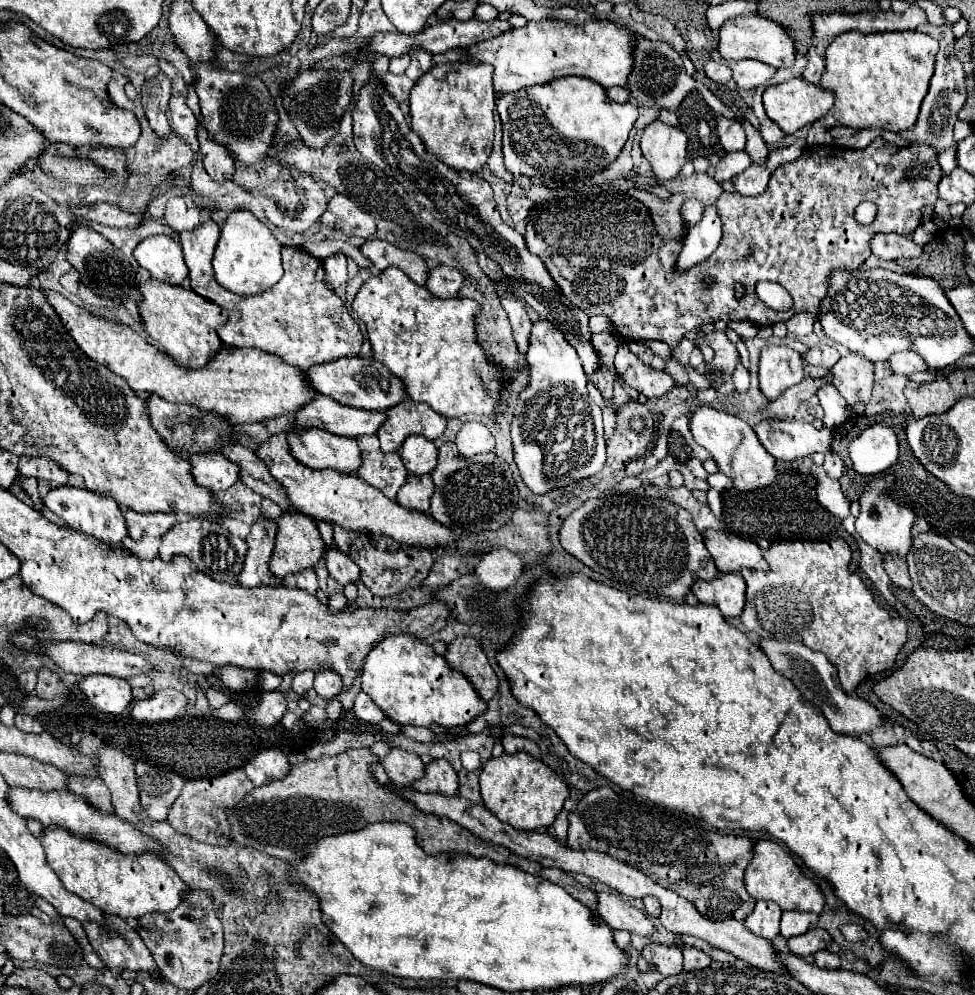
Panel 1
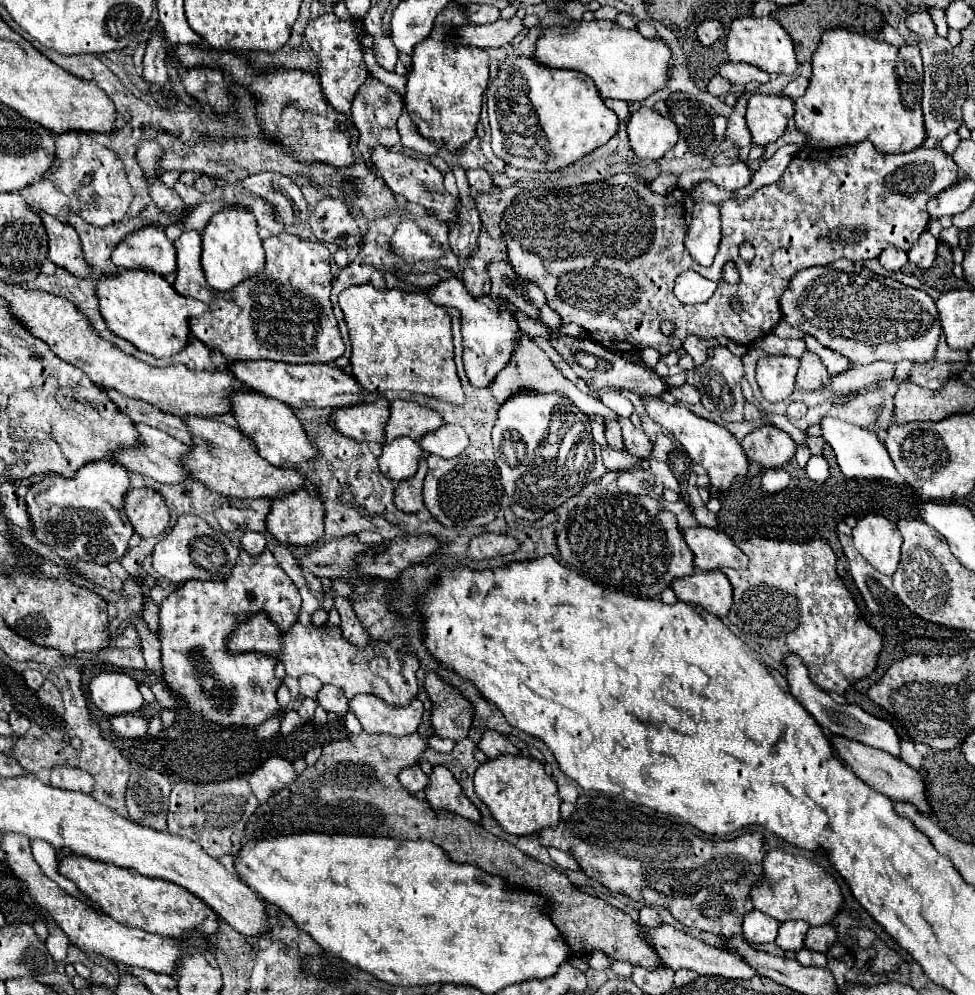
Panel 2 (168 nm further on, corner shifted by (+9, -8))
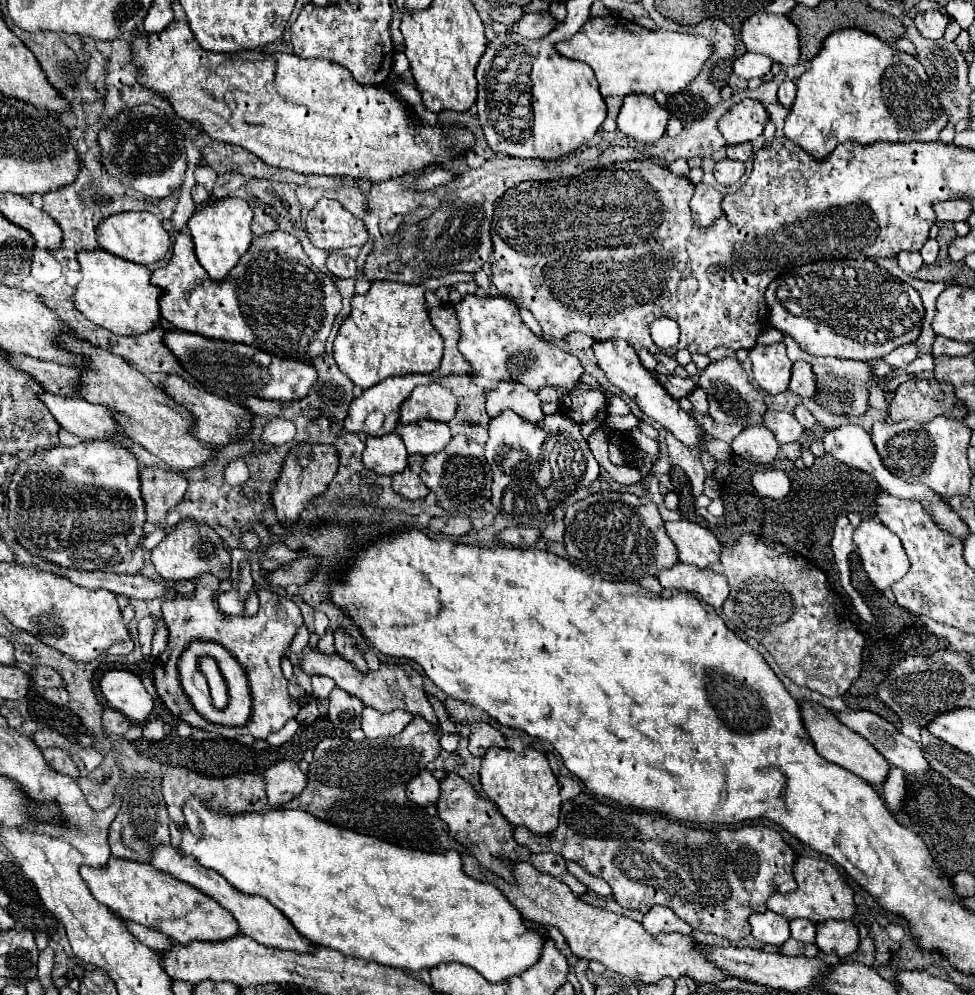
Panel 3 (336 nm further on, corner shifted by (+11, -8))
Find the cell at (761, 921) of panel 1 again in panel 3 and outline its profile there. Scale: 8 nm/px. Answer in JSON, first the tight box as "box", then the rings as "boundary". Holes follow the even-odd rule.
{"box":[750,910,790,946],"boundary":[[[766,910],[764,914],[752,914],[750,926],[752,926],[752,936],[764,944],[778,944],[780,946],[790,938],[788,918],[774,914],[770,910]]]}

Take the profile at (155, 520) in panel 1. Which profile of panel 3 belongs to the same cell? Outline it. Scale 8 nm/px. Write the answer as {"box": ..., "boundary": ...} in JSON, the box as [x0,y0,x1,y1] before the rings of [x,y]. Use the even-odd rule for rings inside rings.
{"box":[140,468,188,524],"boundary":[[[144,468],[140,472],[142,500],[146,504],[146,522],[158,524],[182,500],[188,482],[176,472]]]}

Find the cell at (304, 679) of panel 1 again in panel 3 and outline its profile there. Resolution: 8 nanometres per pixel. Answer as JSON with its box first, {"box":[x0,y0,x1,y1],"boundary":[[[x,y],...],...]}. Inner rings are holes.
{"box":[312,676,336,698],"boundary":[[[312,676],[312,692],[314,696],[320,696],[320,698],[328,698],[328,694],[336,688],[334,680],[332,678],[326,678],[326,676]]]}

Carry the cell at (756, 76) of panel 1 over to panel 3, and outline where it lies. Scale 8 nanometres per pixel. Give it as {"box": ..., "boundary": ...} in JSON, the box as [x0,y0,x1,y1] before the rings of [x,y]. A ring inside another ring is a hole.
{"box":[734,52,772,80],"boundary":[[[746,52],[744,56],[736,58],[734,60],[734,74],[744,78],[744,80],[750,80],[750,78],[764,78],[772,68],[772,60],[768,60],[766,56],[760,56],[760,54],[752,54],[752,52]]]}

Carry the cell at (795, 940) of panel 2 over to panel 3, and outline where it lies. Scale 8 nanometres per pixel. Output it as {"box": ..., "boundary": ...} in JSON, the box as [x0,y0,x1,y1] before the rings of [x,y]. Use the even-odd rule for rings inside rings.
{"box":[790,918,816,944],"boundary":[[[804,918],[790,920],[790,938],[800,940],[804,944],[812,944],[816,938],[816,924]]]}

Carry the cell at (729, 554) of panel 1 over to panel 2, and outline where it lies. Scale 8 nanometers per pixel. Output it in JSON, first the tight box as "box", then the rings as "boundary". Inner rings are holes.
{"box":[682,526,746,570],"boundary":[[[696,526],[682,530],[686,544],[694,554],[694,566],[698,570],[718,568],[746,568],[746,554],[724,534],[712,528]]]}

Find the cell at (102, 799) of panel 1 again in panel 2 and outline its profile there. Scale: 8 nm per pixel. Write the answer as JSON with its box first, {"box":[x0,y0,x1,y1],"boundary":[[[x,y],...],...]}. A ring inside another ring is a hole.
{"box":[50,764,94,794],"boundary":[[[56,764],[50,774],[50,784],[64,788],[64,790],[78,790],[78,792],[90,794],[94,788],[94,778],[82,768],[68,766],[68,764]]]}

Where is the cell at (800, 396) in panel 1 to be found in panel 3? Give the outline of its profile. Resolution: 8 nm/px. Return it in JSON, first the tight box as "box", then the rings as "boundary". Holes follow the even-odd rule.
{"box":[884,344,916,370],"boundary":[[[906,344],[906,346],[902,346],[902,348],[898,348],[896,352],[892,352],[892,354],[888,354],[886,358],[884,358],[884,362],[886,364],[890,364],[892,366],[892,370],[898,370],[898,368],[906,368],[914,358],[916,358],[916,344]]]}

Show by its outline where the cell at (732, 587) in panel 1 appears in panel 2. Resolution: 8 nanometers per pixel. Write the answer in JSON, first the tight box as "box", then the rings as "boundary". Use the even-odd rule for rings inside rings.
{"box":[670,570,732,618],"boundary":[[[720,570],[690,574],[674,580],[670,588],[678,600],[702,606],[718,618],[724,618],[732,606],[732,584]]]}

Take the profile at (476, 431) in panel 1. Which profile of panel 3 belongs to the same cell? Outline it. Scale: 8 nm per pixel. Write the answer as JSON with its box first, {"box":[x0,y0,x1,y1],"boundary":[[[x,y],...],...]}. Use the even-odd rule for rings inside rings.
{"box":[396,420,452,456],"boundary":[[[420,420],[416,424],[406,426],[400,424],[396,430],[402,436],[410,454],[422,454],[422,456],[436,454],[442,452],[452,440],[448,424],[436,420]]]}

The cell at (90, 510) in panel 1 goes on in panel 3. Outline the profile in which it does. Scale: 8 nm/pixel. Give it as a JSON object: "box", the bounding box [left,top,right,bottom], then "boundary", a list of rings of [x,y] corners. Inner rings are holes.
{"box":[8,442,144,570],"boundary":[[[80,442],[76,446],[64,446],[60,444],[56,450],[44,450],[30,456],[28,462],[20,462],[18,470],[14,472],[10,484],[8,484],[8,524],[12,526],[16,540],[28,548],[28,552],[46,558],[54,564],[68,566],[68,568],[80,568],[80,570],[96,570],[96,568],[110,568],[114,564],[120,564],[124,556],[128,556],[142,540],[144,532],[144,502],[140,500],[140,482],[138,482],[138,462],[136,458],[122,448],[118,442]]]}

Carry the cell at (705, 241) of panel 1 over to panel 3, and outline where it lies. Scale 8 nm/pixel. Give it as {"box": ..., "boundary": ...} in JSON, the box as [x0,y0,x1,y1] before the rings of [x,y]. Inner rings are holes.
{"box":[690,184,722,228],"boundary":[[[698,184],[696,192],[690,200],[690,208],[692,208],[692,220],[698,228],[710,228],[720,216],[722,216],[722,194],[716,192],[712,186],[706,184]]]}

